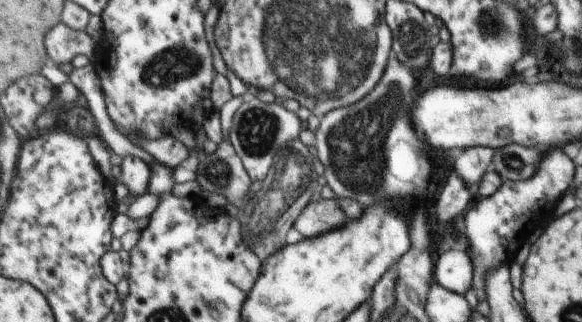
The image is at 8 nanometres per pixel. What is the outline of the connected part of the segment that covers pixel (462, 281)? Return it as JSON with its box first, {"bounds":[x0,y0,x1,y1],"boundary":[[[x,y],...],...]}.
{"bounds":[434,248,474,296],"boundary":[[[445,248],[434,259],[435,281],[447,291],[464,296],[471,287],[474,274],[468,253]]]}

